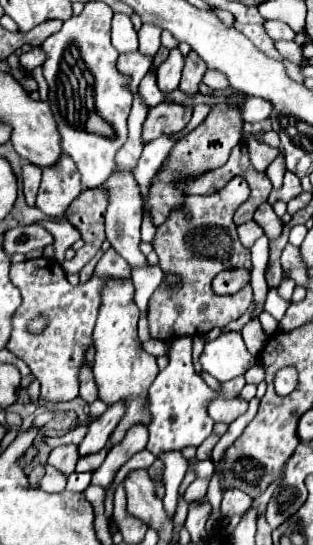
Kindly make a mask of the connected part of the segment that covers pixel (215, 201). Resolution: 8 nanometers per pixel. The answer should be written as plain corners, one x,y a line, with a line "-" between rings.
233,178
229,186
211,194
211,196
189,196
185,210
177,210
169,216
169,220
157,228
155,234
155,252
159,258
159,266
165,274
177,274
181,278
181,290
161,290
161,286
153,292
149,300
149,328
153,340
173,340
175,336
195,336
205,334
213,328
223,328
231,320
241,318
251,306
251,286
245,286
237,294
217,296
211,290
211,280
231,268
247,268
251,270
249,248
239,242
233,212
241,202
249,196
249,186
243,178

